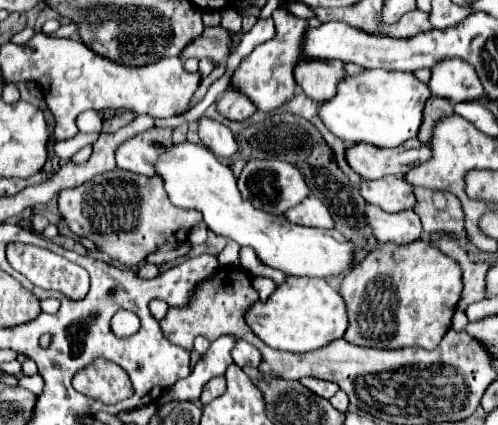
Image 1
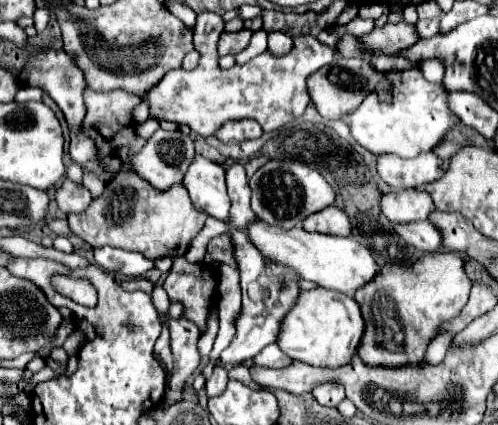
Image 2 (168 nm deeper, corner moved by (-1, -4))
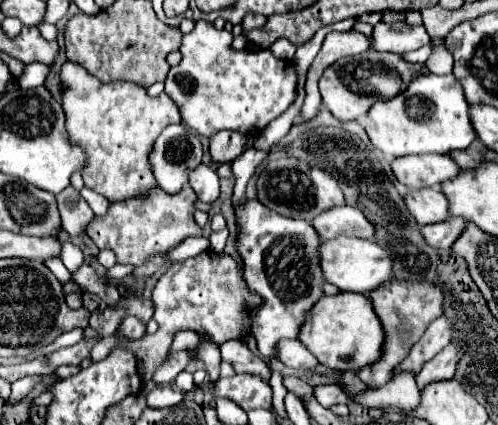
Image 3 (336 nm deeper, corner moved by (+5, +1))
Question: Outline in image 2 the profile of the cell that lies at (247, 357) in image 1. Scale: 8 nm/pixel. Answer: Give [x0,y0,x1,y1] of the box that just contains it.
[252,345,292,367]

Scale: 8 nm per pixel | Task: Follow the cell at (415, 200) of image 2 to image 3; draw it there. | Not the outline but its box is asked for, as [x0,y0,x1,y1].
[404,188,448,224]

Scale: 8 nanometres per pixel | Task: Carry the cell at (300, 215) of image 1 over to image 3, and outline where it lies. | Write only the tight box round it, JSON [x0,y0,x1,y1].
[312,206,374,238]

